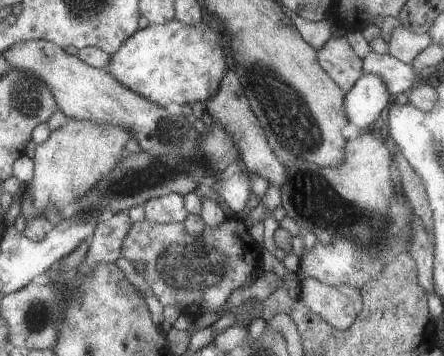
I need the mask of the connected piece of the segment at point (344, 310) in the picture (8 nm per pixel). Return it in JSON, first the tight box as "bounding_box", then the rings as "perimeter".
{"bounding_box":[300,277,362,331],"perimeter":[[[311,277],[300,279],[300,285],[303,303],[331,327],[346,331],[362,314],[362,292],[355,287],[321,283]]]}

